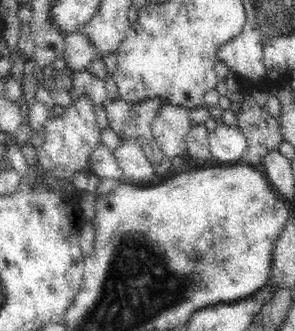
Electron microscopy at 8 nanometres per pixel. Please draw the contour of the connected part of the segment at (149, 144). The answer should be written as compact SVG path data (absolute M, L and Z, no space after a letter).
M108 99L102 106L107 110L108 126L119 138L124 140L135 139L145 151L149 162L154 165L166 160L164 152L153 138L152 122L157 111L165 106L162 99L143 99L143 102L129 103L122 99Z

